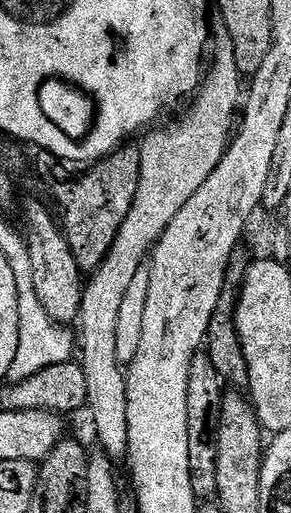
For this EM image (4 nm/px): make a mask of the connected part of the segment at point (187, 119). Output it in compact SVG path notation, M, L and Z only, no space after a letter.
M221 33L218 39L216 36L207 74L201 81L201 90L192 96L188 104L190 105L189 112L178 121L177 127L169 127L166 131L154 130L149 133L154 133L154 135L146 134L140 140L139 189L135 192L135 201L131 201L131 213L127 213L127 221L123 221L123 229L119 229L115 237L115 245L111 245L105 260L97 266L96 271L88 276L85 283L85 292L81 298L75 324L75 343L79 348L79 362L83 375L87 377L87 412L89 411L90 417L93 418L93 431L97 434L98 441L101 442L100 450L114 461L124 460L129 453L126 372L123 370L123 364L115 357L115 328L119 321L119 309L123 296L131 286L135 273L139 273L139 269L150 258L153 248L163 237L167 225L175 221L179 209L183 209L183 205L187 205L187 201L191 201L191 197L199 193L203 181L207 181L207 177L215 173L219 161L223 161L225 150L229 148L229 140L235 131L235 120L238 118L242 103L243 76L239 65L235 65L235 49L228 33Z

